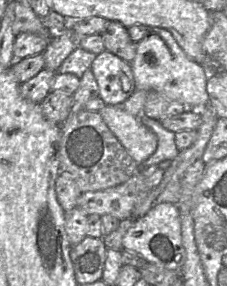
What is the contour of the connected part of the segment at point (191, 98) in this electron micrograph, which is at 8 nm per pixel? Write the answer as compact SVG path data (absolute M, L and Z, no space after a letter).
M151 28L150 34L137 43L136 55L130 65L136 90L122 104L115 105L127 113L143 117L146 95L151 90L182 103L187 109L201 109L208 106L206 83L209 72L187 56L169 31L163 28Z

